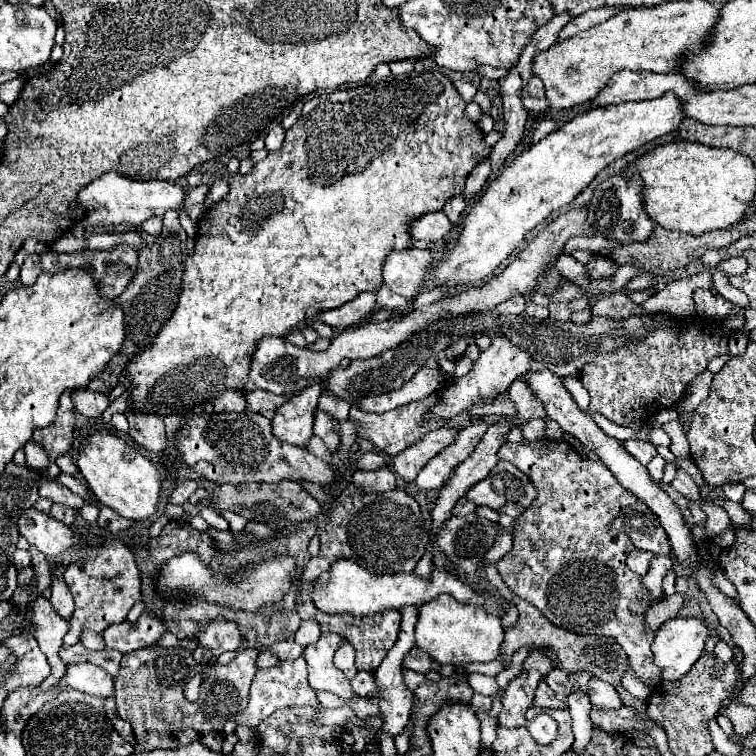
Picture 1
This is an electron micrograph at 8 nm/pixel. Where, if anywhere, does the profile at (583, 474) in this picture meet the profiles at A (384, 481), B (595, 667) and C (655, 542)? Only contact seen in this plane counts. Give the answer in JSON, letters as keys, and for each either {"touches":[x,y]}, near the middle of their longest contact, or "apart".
{"A":"apart","B":{"touches":[576,632]},"C":{"touches":[622,531]}}

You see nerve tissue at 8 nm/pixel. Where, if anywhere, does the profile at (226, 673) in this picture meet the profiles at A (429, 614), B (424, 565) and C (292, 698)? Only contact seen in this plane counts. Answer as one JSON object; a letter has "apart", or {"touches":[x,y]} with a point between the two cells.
{"A":"apart","B":"apart","C":{"touches":[248,695]}}

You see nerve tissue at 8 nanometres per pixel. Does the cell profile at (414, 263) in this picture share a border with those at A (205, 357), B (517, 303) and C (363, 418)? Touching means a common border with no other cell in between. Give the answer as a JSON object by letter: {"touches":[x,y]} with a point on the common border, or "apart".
{"A":{"touches":[385,259]},"B":"apart","C":"apart"}

